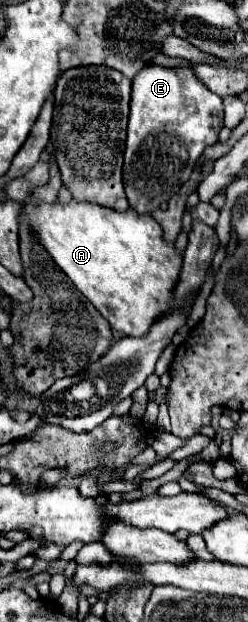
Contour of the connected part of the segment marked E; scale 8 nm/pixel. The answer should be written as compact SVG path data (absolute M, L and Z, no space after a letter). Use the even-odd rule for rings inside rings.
M147 65L147 69L139 71L133 79L133 93L131 93L131 115L129 115L129 129L127 129L127 149L125 149L125 165L123 165L123 181L125 181L125 193L127 193L127 199L129 199L129 205L137 211L137 213L151 213L153 209L157 209L163 201L169 201L177 191L179 187L191 177L191 171L195 167L195 161L201 157L201 153L209 147L209 145L215 145L217 139L219 139L219 131L223 129L223 103L221 99L211 93L205 85L201 85L201 81L195 77L193 69L191 67L161 67L161 65ZM173 141L185 145L187 147L193 147L195 145L195 157L183 157L183 155L173 155Z

